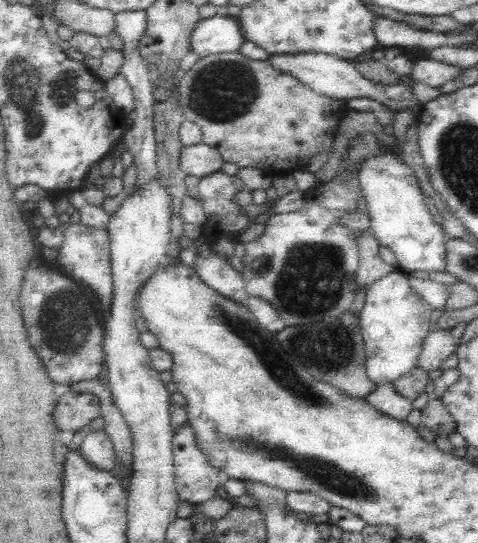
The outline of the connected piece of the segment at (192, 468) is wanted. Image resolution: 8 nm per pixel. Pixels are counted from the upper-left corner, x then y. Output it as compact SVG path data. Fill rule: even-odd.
M185 426L172 438L174 482L179 498L200 504L215 497L219 469L205 459L194 442L193 431Z

